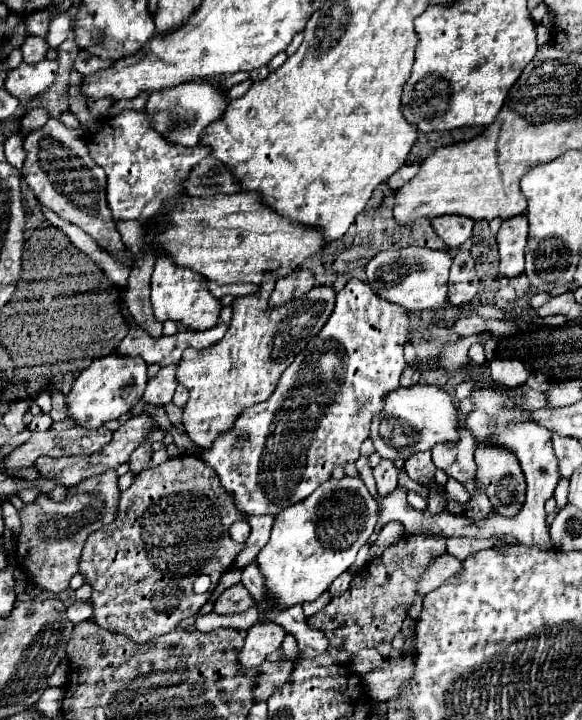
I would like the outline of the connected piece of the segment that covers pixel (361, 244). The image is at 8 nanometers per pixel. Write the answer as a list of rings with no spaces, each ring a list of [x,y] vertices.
[[[382,183],[380,187],[376,187],[376,191],[372,193],[368,205],[364,207],[362,213],[358,213],[356,217],[356,237],[354,237],[354,243],[348,251],[340,253],[340,257],[334,261],[334,271],[336,273],[348,273],[356,267],[366,267],[368,261],[378,255],[380,251],[386,251],[386,249],[400,249],[400,247],[408,247],[408,245],[422,245],[422,247],[428,247],[428,249],[444,249],[446,245],[440,241],[440,237],[434,233],[432,225],[430,225],[430,219],[422,217],[418,221],[414,221],[412,225],[398,225],[394,215],[392,215],[392,209],[394,209],[394,189],[388,185],[388,183]]]

